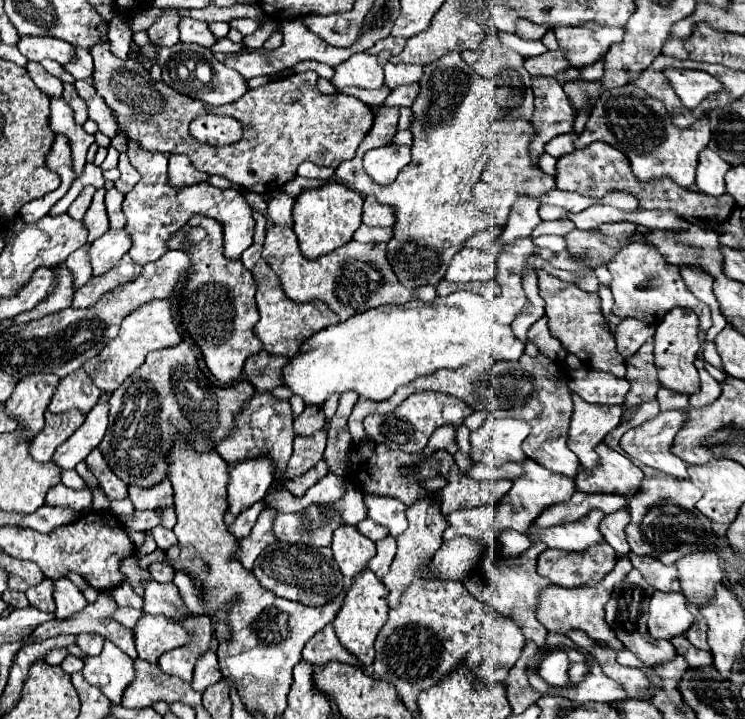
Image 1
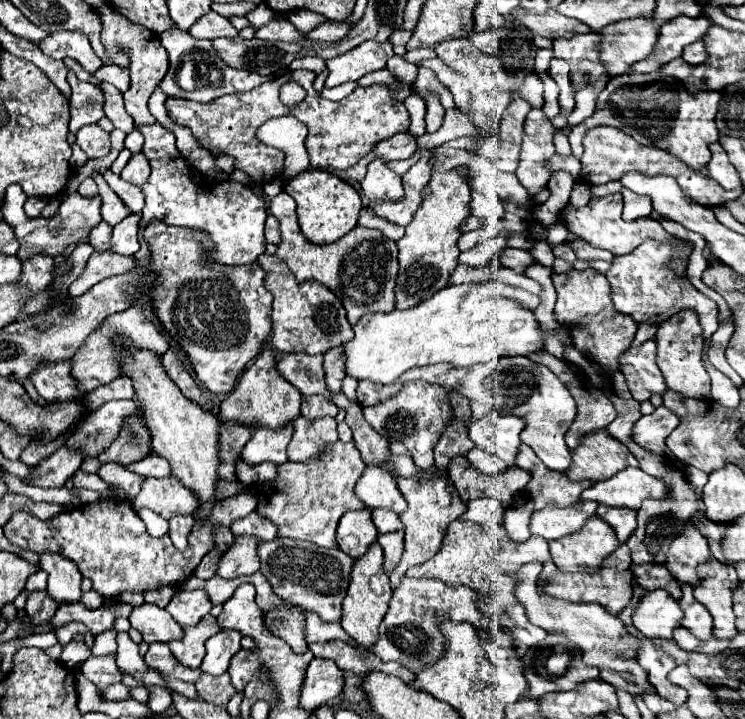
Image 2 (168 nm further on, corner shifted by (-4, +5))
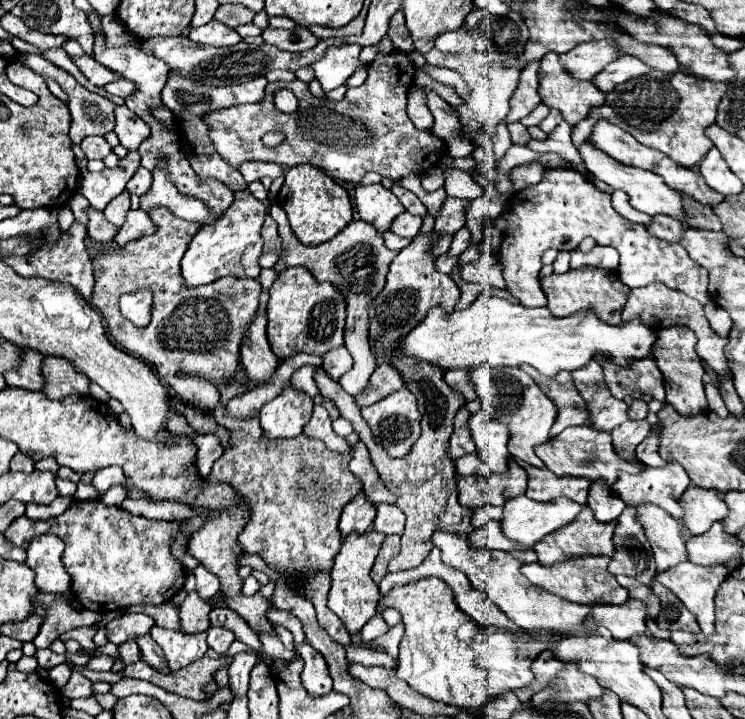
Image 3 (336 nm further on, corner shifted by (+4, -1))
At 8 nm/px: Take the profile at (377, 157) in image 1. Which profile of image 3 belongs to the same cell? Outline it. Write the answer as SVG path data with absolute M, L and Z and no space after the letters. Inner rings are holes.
M381 183L377 185L359 185L355 189L355 205L357 213L363 221L377 227L379 233L391 227L391 221L405 211L401 201L385 189Z

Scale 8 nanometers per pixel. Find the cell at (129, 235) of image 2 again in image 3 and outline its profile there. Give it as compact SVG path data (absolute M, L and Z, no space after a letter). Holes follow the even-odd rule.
M141 209L129 211L127 221L119 229L119 233L115 235L115 245L125 247L129 241L135 241L145 235L153 235L153 233L155 233L155 225L145 211L141 211Z

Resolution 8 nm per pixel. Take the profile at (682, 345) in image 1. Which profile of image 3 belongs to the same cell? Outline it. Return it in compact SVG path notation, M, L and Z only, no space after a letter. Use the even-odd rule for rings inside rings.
M673 325L669 329L661 329L657 333L657 341L653 343L653 359L657 367L663 373L665 389L667 389L667 399L665 403L673 405L677 413L691 417L697 413L703 413L707 409L707 399L703 391L703 365L701 359L695 353L695 343L697 337L691 329L685 329L683 325Z

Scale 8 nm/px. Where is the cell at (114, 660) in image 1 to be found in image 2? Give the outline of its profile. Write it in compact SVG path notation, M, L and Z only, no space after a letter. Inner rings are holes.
M115 655L89 657L81 665L81 675L85 675L99 689L105 689L105 687L109 687L113 683L121 683L121 677L123 677L119 667L115 665Z

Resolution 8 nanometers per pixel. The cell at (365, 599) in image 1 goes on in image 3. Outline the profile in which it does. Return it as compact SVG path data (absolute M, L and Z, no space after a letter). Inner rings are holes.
M367 531L365 535L349 535L343 539L341 543L341 551L335 559L335 565L331 569L331 591L329 591L329 609L343 621L345 629L349 635L355 635L363 629L363 625L377 613L377 601L381 597L379 587L373 583L369 571L373 567L373 561L379 553L379 547L383 543L385 535L377 533L377 531Z

